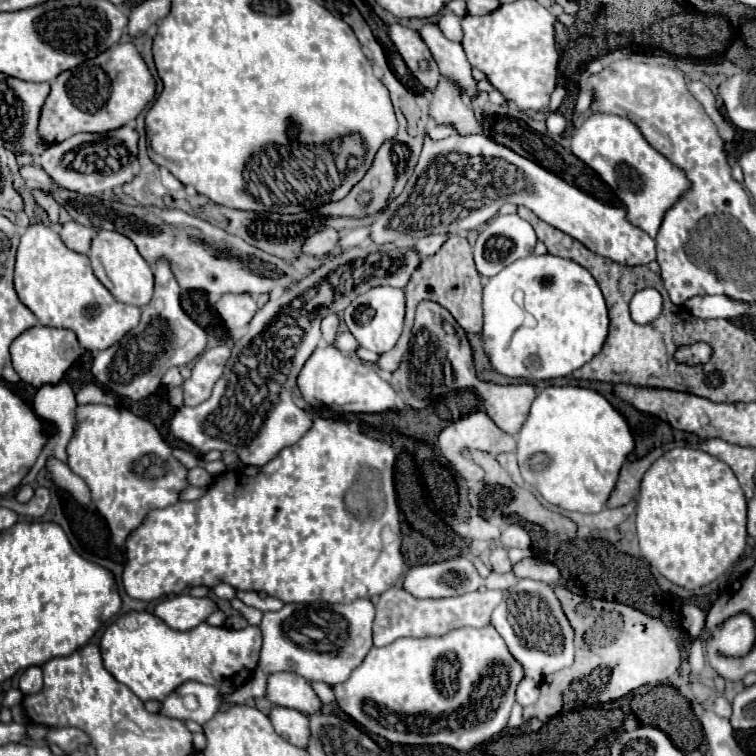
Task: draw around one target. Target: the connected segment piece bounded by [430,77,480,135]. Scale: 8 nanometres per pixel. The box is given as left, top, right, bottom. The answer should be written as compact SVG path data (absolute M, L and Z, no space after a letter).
M442 77L430 99L430 115L436 123L454 123L458 133L480 133L470 99L448 77Z

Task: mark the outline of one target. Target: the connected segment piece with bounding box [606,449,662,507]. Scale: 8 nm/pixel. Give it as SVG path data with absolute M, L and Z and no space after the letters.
M660 449L650 451L646 457L636 459L636 461L626 461L620 469L616 487L606 503L606 507L620 507L626 505L636 493L638 493L638 483L642 483L642 475L648 471L650 463L654 463L654 459L658 459L658 455L662 455Z

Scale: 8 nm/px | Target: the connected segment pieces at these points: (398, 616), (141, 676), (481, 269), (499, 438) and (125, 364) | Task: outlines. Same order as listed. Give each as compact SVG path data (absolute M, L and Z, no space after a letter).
M394 585L386 593L380 595L380 601L376 605L376 619L374 619L374 645L384 647L390 645L394 639L400 637L436 637L446 635L460 627L486 627L490 625L490 615L496 609L496 605L502 601L502 591L474 591L458 597L448 599L418 599L410 595L402 585Z
M148 611L120 615L100 639L100 653L106 671L142 701L164 701L172 689L186 681L216 685L222 693L232 693L254 673L260 647L262 633L258 627L236 631L200 623L190 631L174 631Z
M498 215L492 221L484 225L484 229L478 233L476 245L474 245L474 261L476 269L484 277L498 275L504 267L514 263L516 259L522 259L534 251L536 245L536 233L528 221L524 221L518 215Z
M476 411L444 427L438 435L438 447L440 453L452 463L452 459L464 449L480 449L490 455L514 451L516 439L498 429L484 411Z
M160 259L154 267L156 287L152 301L142 307L140 323L130 329L122 341L100 351L94 357L92 373L94 377L112 393L128 397L132 401L144 399L152 395L160 387L160 379L170 367L182 367L194 361L204 349L208 341L206 329L202 329L196 321L192 321L180 305L180 287L176 279L170 275L170 267L164 259Z

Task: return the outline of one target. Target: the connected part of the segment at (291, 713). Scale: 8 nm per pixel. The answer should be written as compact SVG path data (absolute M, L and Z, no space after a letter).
M272 707L268 717L280 737L284 737L292 745L306 747L310 737L310 725L306 715L288 707Z

